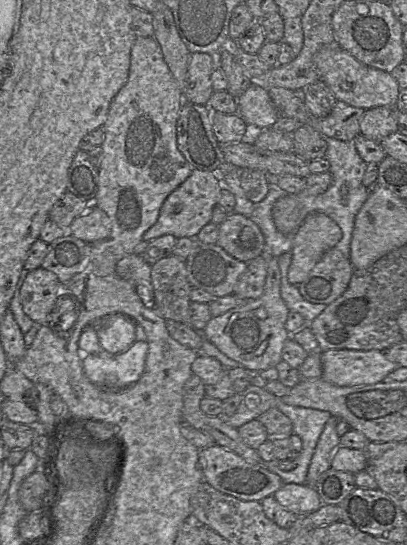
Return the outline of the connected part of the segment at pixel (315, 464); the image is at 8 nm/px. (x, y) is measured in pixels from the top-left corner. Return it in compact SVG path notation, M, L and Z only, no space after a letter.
M331 416L326 423L310 461L305 484L315 487L320 475L331 468L333 454L340 446L336 431L339 421L336 416Z

